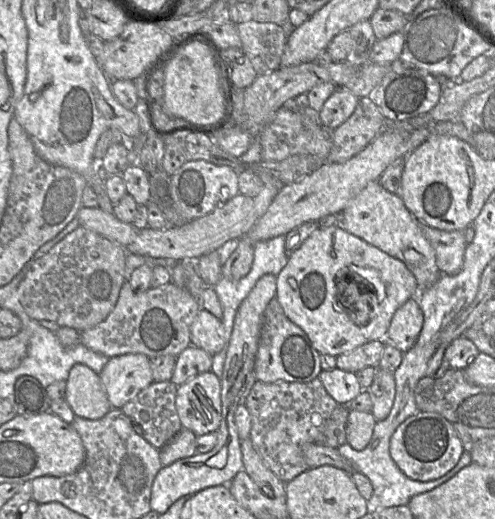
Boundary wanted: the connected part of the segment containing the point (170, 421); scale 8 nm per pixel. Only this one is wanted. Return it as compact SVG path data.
M171 381L153 382L121 408L132 422L134 430L158 450L182 429L175 406L177 387Z

